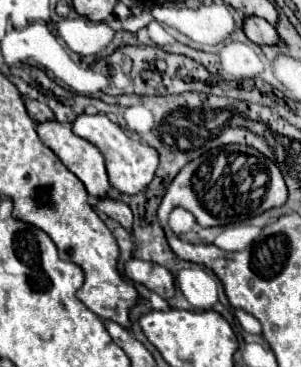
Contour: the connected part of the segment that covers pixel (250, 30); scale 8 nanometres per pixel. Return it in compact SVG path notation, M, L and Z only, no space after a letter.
M251 16L251 18L245 18L245 24L243 24L243 32L247 34L247 38L259 46L277 46L277 44L283 44L279 32L275 30L273 24L269 24L267 20L261 20L257 16Z

